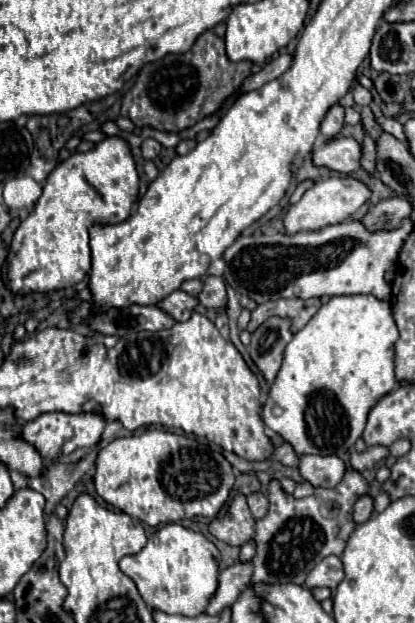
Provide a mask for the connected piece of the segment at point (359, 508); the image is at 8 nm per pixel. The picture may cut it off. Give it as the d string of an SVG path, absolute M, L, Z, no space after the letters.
M366 494L354 504L354 522L356 524L366 522L372 516L372 512L374 512L374 500L372 500L372 496Z

